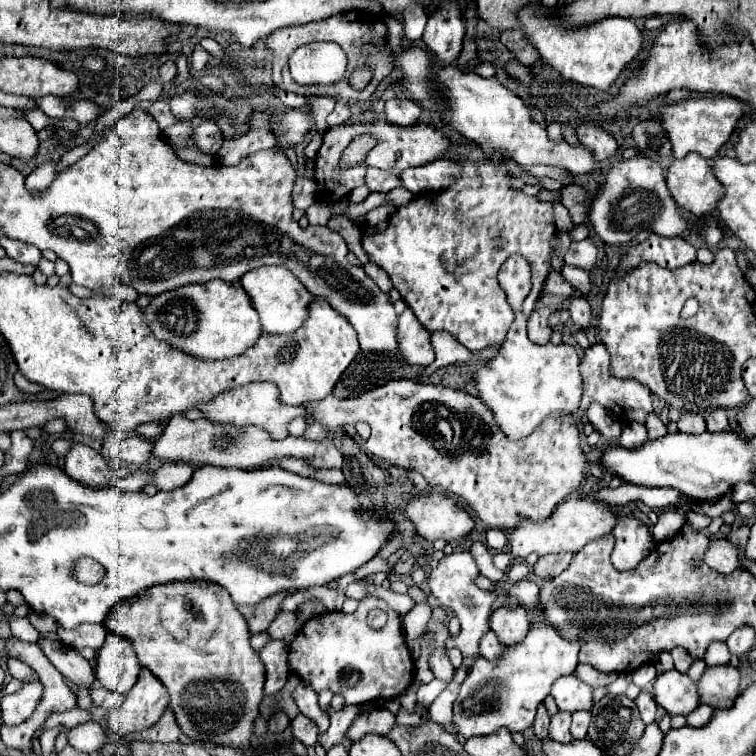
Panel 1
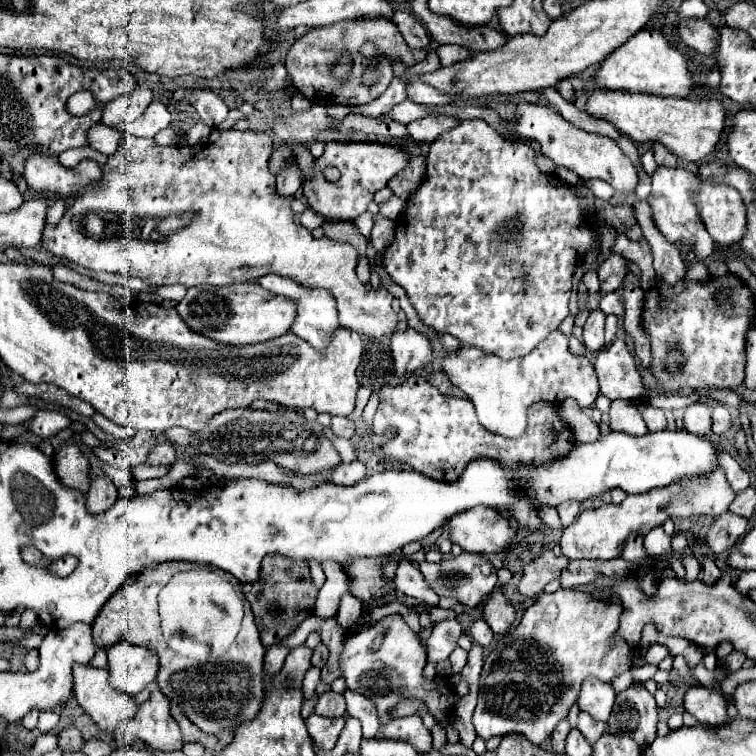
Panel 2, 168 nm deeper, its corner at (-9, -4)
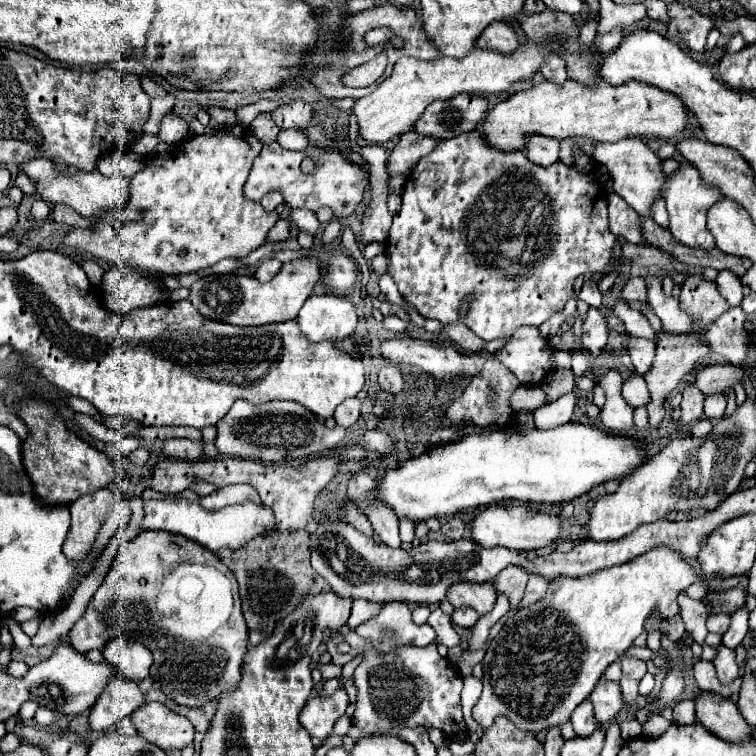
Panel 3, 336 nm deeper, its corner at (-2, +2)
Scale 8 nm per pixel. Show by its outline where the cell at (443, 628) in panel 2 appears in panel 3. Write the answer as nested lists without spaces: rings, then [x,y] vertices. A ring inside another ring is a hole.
[[[386,602],[380,612],[356,628],[378,654],[390,654],[400,646],[426,646],[436,638],[432,626],[414,624],[412,610],[404,602]]]

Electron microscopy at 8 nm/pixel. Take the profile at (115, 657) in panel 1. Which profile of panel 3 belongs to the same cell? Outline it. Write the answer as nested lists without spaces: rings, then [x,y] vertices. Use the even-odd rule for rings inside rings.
[[[126,638],[110,640],[102,654],[106,662],[120,668],[124,676],[134,682],[144,680],[152,666],[152,652],[142,642],[130,642]]]

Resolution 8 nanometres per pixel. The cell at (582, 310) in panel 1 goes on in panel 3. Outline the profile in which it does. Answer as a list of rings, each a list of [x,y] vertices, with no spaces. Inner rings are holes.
[[[590,308],[586,312],[582,326],[582,344],[592,356],[598,356],[606,348],[606,340],[608,340],[606,320],[598,308]]]

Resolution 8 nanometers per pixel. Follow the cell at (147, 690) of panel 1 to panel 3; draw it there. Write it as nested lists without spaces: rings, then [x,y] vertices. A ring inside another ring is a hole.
[[[148,702],[132,714],[132,722],[140,736],[162,750],[182,750],[194,742],[194,726],[160,702]]]

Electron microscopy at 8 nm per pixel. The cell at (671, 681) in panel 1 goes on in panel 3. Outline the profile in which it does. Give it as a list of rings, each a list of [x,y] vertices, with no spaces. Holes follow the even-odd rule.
[[[698,694],[696,718],[706,730],[726,742],[744,742],[752,736],[752,726],[744,720],[738,706],[718,694]]]

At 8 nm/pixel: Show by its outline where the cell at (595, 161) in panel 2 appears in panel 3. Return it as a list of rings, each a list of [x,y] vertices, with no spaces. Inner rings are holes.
[[[624,138],[618,142],[604,142],[598,144],[594,154],[590,156],[596,164],[604,166],[614,180],[614,190],[640,214],[650,218],[652,204],[662,198],[664,182],[668,180],[662,172],[662,160],[652,152],[642,138]]]

